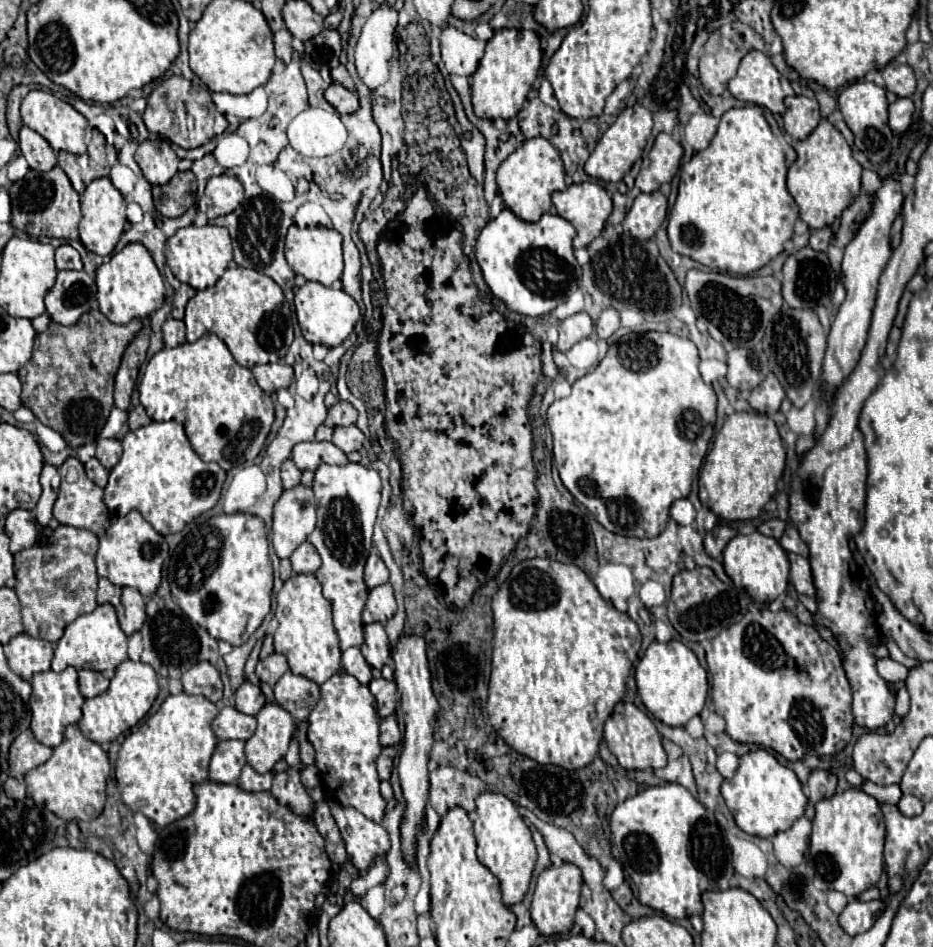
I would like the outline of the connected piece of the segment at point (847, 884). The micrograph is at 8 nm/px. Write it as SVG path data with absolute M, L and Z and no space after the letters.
M846 789L844 793L836 793L828 799L822 799L816 803L816 817L812 821L812 835L810 835L810 861L814 867L814 873L828 889L844 893L848 899L856 899L860 893L864 893L868 887L876 885L882 871L884 871L884 821L882 811L878 807L878 801L864 793L862 789Z

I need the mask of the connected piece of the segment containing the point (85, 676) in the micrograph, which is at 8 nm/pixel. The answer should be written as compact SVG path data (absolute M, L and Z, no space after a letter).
M78 671L78 677L80 677L80 693L84 697L96 697L110 685L110 681L102 677L102 673L98 671Z

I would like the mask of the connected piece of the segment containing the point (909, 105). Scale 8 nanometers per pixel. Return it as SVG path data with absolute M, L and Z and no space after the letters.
M896 99L888 107L888 117L890 117L890 127L894 133L904 133L910 123L912 123L912 113L914 113L914 103L912 99Z

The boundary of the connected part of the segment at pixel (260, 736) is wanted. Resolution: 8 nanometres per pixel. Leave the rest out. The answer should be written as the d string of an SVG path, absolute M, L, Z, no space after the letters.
M266 703L258 711L256 719L256 733L246 741L246 759L254 771L266 773L272 771L274 763L286 755L296 721L278 703Z

